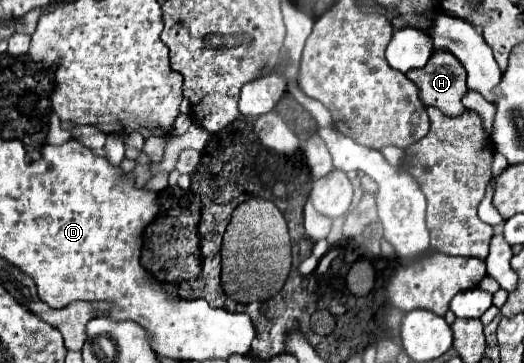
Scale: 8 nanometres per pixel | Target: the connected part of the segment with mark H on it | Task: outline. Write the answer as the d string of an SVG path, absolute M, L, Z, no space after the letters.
M433 53L425 67L411 69L405 73L421 91L421 101L433 105L451 117L463 113L461 97L467 93L467 73L461 61L455 61L451 53Z

